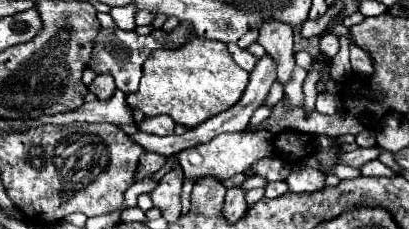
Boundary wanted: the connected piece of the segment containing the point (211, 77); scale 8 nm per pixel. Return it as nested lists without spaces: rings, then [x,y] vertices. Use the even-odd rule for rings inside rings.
[[[193,38],[185,46],[177,50],[155,50],[143,64],[143,76],[141,76],[141,86],[137,92],[127,94],[127,104],[131,108],[141,110],[147,118],[159,116],[159,114],[169,114],[177,124],[183,124],[187,128],[195,128],[201,122],[213,118],[219,112],[229,110],[243,94],[245,86],[249,82],[249,74],[241,70],[231,54],[227,52],[227,44],[215,42],[215,40],[203,40],[203,38]]]

